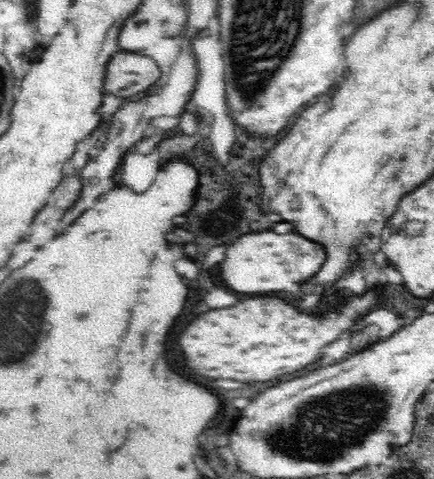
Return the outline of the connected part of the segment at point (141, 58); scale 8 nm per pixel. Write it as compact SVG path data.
M114 51L105 68L103 90L120 98L132 98L148 90L161 77L145 53Z

